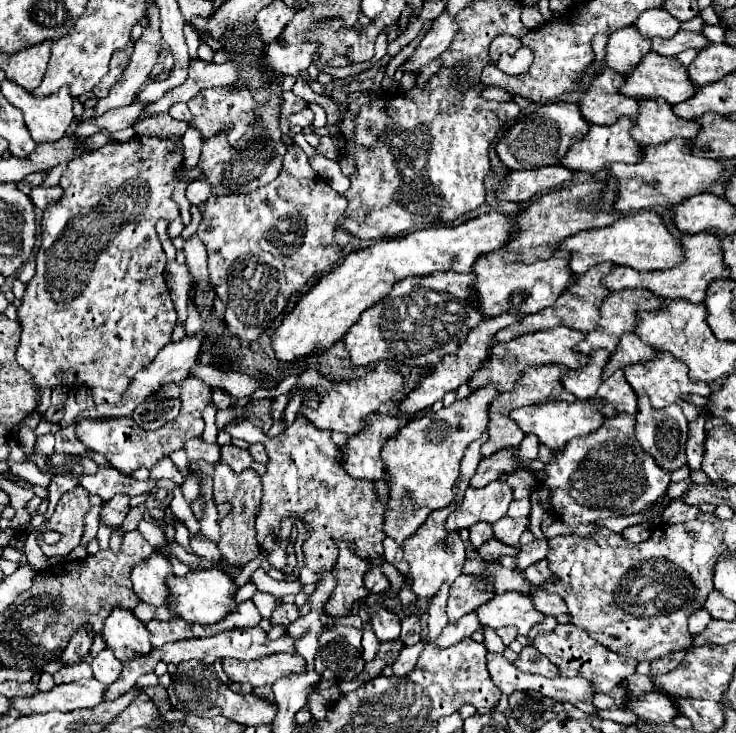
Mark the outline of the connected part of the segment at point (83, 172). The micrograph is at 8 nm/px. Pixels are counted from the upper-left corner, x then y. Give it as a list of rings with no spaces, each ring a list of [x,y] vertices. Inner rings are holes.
[[[134,136],[128,142],[108,142],[106,146],[98,148],[92,154],[84,154],[76,160],[72,160],[66,168],[66,172],[60,178],[60,186],[64,188],[64,196],[56,202],[50,204],[44,210],[42,216],[42,244],[36,256],[36,276],[28,284],[26,294],[22,298],[22,306],[18,308],[18,320],[22,326],[22,336],[16,352],[16,362],[26,368],[38,389],[53,390],[54,386],[79,386],[86,384],[92,388],[92,396],[96,404],[116,404],[120,396],[124,396],[124,388],[132,382],[132,376],[140,372],[140,368],[146,368],[156,354],[170,342],[174,324],[176,324],[176,310],[170,300],[170,290],[164,280],[164,266],[166,266],[166,254],[162,250],[158,232],[156,232],[156,222],[160,218],[172,222],[180,216],[180,208],[172,198],[174,186],[180,182],[180,170],[184,162],[184,146],[182,146],[182,136],[168,136],[168,138],[154,138],[154,136]]]

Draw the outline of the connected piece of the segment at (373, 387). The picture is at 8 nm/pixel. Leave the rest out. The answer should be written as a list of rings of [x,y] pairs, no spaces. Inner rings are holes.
[[[380,362],[374,368],[374,372],[366,374],[364,378],[344,380],[336,388],[338,390],[330,390],[322,396],[322,402],[316,410],[302,406],[298,414],[304,414],[320,430],[336,430],[336,432],[346,432],[350,436],[356,436],[356,432],[360,432],[360,428],[364,428],[364,420],[368,420],[368,416],[372,412],[378,412],[380,406],[384,406],[386,402],[392,400],[392,396],[396,396],[404,390],[404,376],[398,370]]]

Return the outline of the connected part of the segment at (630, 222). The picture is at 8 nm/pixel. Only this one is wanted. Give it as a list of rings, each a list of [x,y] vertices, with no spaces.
[[[650,210],[628,214],[606,228],[578,232],[568,240],[564,240],[560,248],[572,252],[570,268],[574,274],[584,274],[588,268],[600,262],[614,262],[638,270],[666,270],[666,268],[674,268],[676,264],[680,264],[680,260],[684,260],[680,238],[670,232],[670,228],[666,226],[660,214]]]

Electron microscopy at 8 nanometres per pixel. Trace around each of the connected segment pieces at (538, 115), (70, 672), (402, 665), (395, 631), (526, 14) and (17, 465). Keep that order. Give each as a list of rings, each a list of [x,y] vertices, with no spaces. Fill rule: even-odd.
[[[552,102],[546,106],[536,108],[530,116],[516,122],[496,144],[496,152],[500,160],[510,170],[530,170],[540,166],[552,166],[560,164],[564,160],[564,154],[568,148],[588,132],[590,122],[584,120],[580,106],[570,102]]]
[[[80,662],[74,666],[64,666],[54,674],[56,684],[68,684],[68,682],[76,682],[82,678],[92,678],[92,668],[86,662]]]
[[[418,642],[414,646],[404,646],[398,660],[392,664],[392,670],[396,676],[406,676],[408,672],[412,672],[412,668],[416,668],[416,660],[424,650],[424,642]]]
[[[372,606],[368,612],[372,614],[372,630],[380,642],[392,642],[400,638],[400,618],[396,614],[386,612],[380,606]]]
[[[524,6],[522,8],[522,22],[524,22],[526,28],[534,28],[534,26],[538,26],[544,20],[542,20],[542,14],[538,12],[536,6]]]
[[[6,460],[8,462],[8,468],[14,475],[18,475],[32,484],[40,485],[47,488],[51,482],[51,479],[55,474],[42,472],[39,467],[30,461],[16,462],[14,460]]]

